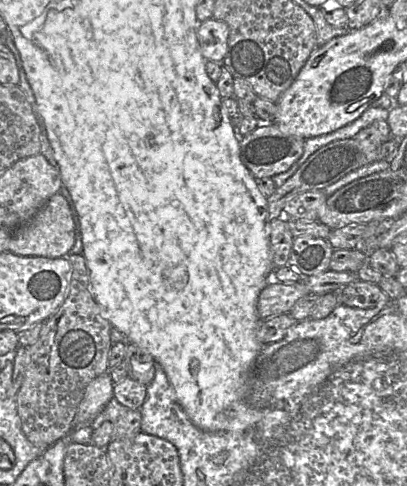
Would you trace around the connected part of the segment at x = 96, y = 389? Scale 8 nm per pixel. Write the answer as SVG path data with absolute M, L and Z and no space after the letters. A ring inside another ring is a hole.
M109 373L94 378L87 386L84 397L73 419L73 428L89 425L92 419L114 397L114 383Z

